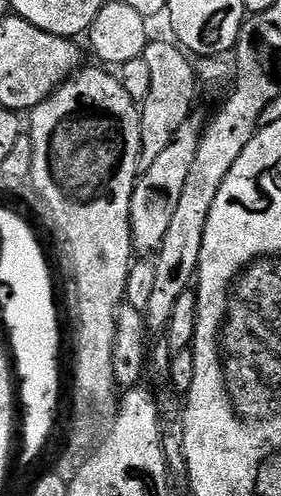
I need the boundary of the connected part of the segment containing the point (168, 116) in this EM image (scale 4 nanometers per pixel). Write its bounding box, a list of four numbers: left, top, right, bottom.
[139,39,197,164]

